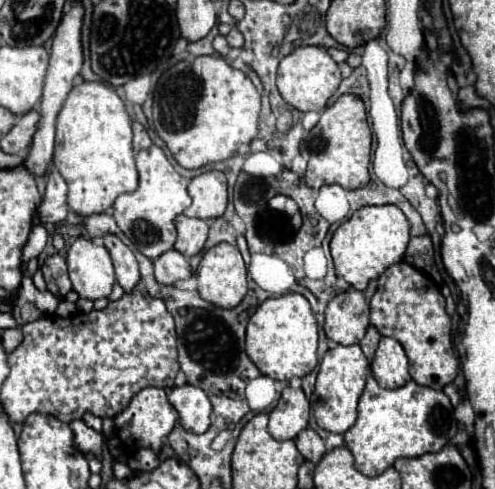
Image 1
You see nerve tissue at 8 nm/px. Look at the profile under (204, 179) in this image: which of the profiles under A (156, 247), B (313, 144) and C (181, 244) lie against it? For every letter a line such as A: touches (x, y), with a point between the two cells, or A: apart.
A: touches (190, 201)
B: apart
C: touches (194, 217)

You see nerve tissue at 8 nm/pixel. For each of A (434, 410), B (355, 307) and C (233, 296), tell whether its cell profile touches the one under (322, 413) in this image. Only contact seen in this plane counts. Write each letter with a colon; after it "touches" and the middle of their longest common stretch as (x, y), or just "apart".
A: touches (357, 402)
B: touches (347, 344)
C: apart

